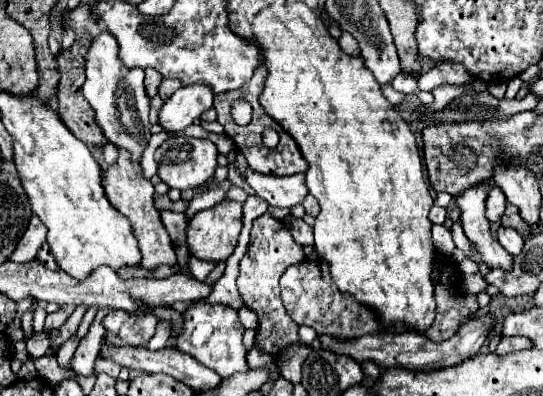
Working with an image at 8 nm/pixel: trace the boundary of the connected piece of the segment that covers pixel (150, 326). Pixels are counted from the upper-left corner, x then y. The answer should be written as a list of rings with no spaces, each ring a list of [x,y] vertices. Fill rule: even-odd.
[[[112,311],[104,317],[102,321],[104,329],[112,335],[116,335],[122,343],[128,343],[132,347],[144,347],[150,337],[154,335],[156,331],[156,317],[154,315],[142,315],[142,317],[136,317],[128,311]]]

